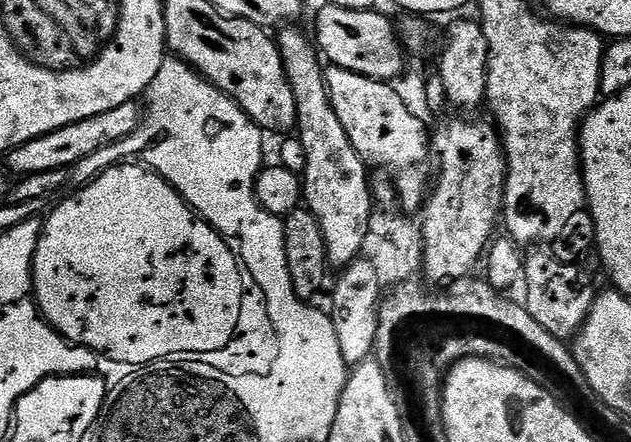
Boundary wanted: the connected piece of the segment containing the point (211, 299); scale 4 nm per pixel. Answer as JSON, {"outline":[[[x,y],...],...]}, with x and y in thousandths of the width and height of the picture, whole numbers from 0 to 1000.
{"outline":[[[198,364],[184,376],[160,387],[146,414],[139,414],[119,434],[109,450],[101,450],[82,480],[70,505],[70,525],[63,532],[55,588],[51,593],[51,656],[57,683],[70,690],[76,715],[82,715],[95,747],[108,751],[116,767],[132,776],[143,776],[147,785],[165,787],[171,801],[184,812],[228,819],[250,803],[266,801],[269,794],[307,792],[325,794],[352,781],[360,787],[374,762],[374,744],[380,731],[380,708],[388,686],[388,629],[379,597],[376,575],[361,561],[361,548],[347,520],[314,491],[303,462],[284,441],[252,391],[220,364]]]}

